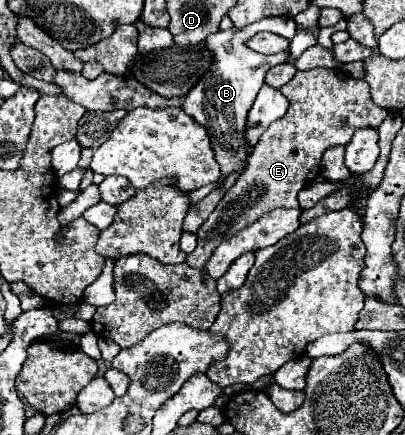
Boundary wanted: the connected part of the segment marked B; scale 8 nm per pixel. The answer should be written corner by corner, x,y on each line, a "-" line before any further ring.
270,16
257,21
257,23
251,23
243,29
233,27
227,31
217,31
211,37
207,37
207,41
205,41
207,49
213,53
215,61
213,61
209,73
205,73
201,77
201,81
185,97
183,111
187,111
187,115
191,115
197,123
201,123
207,129
207,133
211,137
211,147
215,151
215,161
219,163
223,177
219,177
219,181
215,181
213,185
207,185
207,187
193,191
191,203
197,203
203,197
207,197
217,185
221,185
221,181
225,181
225,177
229,177
229,173
233,173
233,169
245,167
245,161
249,157
249,151
247,151
249,145
243,137
247,113
249,113
249,109
251,109
251,105
253,105
253,101
255,101
255,97
265,81
265,73
271,67
289,61
288,50
277,53
277,55
261,55
261,53
251,51
245,45
245,41
249,37
262,31
269,31
289,40
296,33
296,24
292,18

